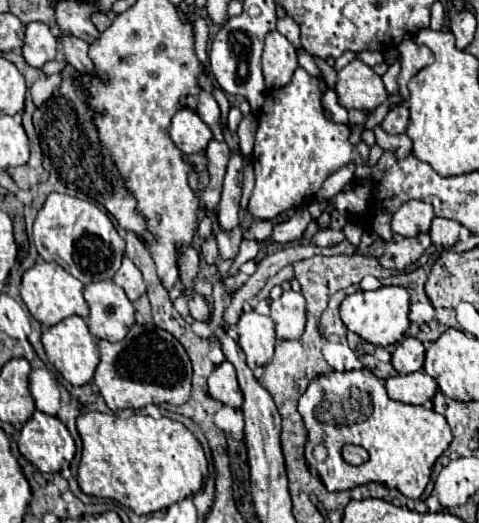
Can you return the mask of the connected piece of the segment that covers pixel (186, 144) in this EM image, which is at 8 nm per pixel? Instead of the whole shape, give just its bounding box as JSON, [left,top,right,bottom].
[166,109,212,153]

